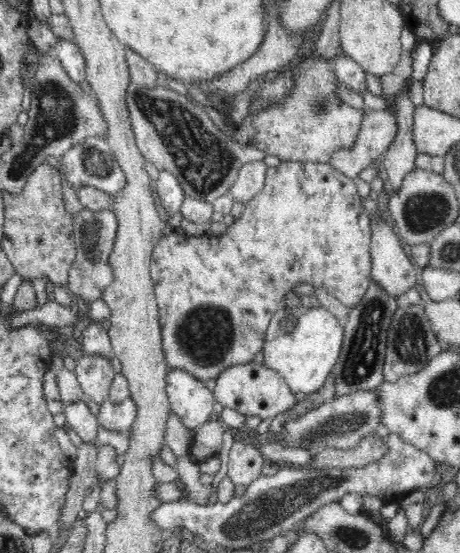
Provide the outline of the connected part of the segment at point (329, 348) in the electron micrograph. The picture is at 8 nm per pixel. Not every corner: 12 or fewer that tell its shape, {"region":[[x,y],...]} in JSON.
{"region":[[329,309],[273,314],[263,364],[293,393],[324,386],[344,324]]}

